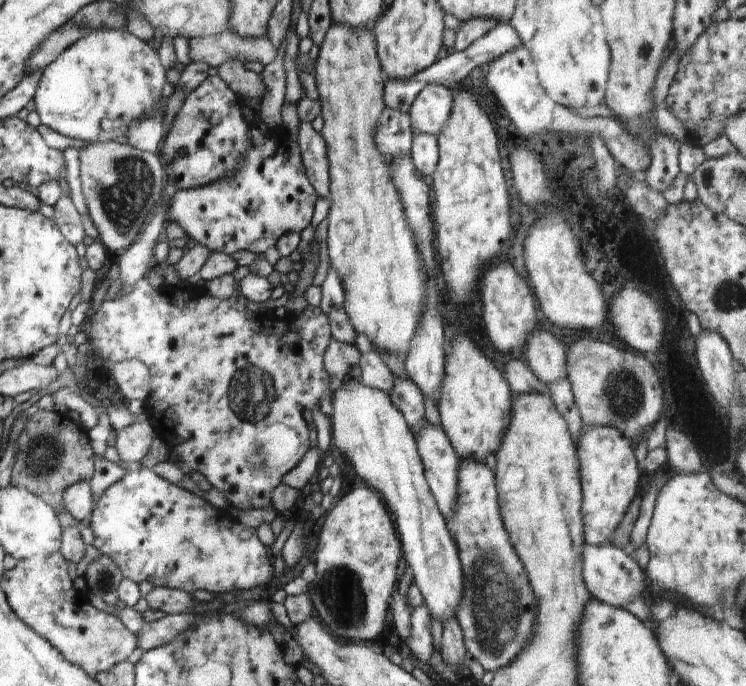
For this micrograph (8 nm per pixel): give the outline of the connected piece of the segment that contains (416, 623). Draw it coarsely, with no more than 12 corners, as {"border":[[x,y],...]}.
{"border":[[429,608],[411,609],[405,640],[412,654],[427,664],[434,652]]}

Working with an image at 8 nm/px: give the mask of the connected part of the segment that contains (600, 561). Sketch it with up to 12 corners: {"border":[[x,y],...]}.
{"border":[[608,542],[581,548],[592,598],[623,608],[646,573]]}

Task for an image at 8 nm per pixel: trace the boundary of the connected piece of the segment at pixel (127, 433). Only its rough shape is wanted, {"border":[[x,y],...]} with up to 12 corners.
{"border":[[145,417],[116,431],[122,462],[138,462],[156,437]]}

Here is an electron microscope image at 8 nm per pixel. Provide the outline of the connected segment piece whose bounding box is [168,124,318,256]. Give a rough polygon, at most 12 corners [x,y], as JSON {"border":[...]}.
{"border":[[282,124],[168,216],[210,251],[264,254],[318,198]]}

